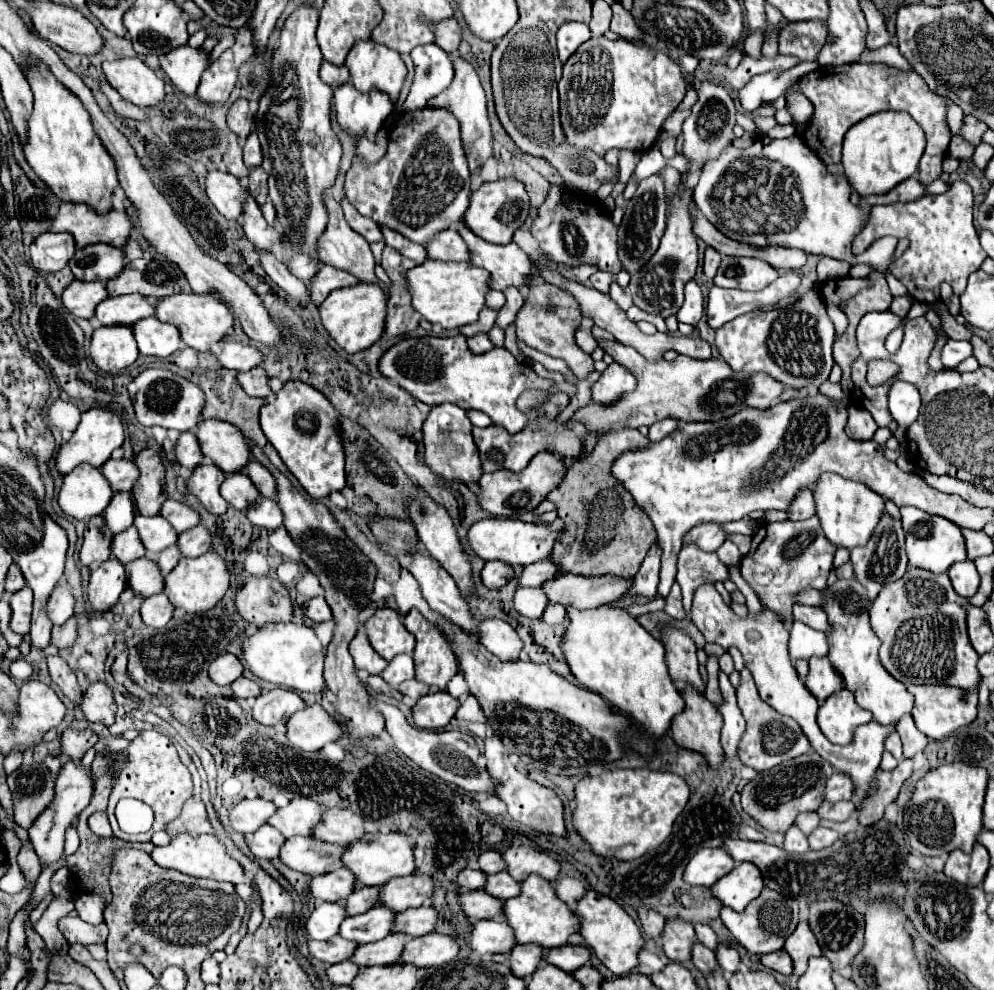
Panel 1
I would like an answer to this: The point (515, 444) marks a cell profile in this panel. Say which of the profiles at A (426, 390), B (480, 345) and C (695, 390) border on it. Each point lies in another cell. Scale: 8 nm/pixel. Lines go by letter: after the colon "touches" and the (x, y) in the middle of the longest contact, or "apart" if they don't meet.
A: touches (508, 431)
B: apart
C: touches (584, 435)

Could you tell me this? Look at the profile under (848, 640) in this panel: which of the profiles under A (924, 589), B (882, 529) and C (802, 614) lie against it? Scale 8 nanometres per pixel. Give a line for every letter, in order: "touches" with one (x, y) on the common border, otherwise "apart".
A: touches (879, 648)
B: touches (863, 587)
C: touches (826, 618)

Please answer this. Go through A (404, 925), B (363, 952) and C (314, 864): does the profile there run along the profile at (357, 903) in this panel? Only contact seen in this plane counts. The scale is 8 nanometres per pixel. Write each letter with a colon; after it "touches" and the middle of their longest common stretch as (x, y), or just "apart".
A: apart
B: apart
C: apart

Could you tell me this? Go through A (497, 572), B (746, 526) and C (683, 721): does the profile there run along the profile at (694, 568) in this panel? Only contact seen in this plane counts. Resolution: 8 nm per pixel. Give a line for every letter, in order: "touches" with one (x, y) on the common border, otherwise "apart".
A: apart
B: apart
C: apart

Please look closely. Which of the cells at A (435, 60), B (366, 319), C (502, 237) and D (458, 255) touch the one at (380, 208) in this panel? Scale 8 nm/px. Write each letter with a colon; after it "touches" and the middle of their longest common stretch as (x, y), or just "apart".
A: touches (415, 110)
B: apart
C: touches (467, 207)
D: touches (439, 232)

